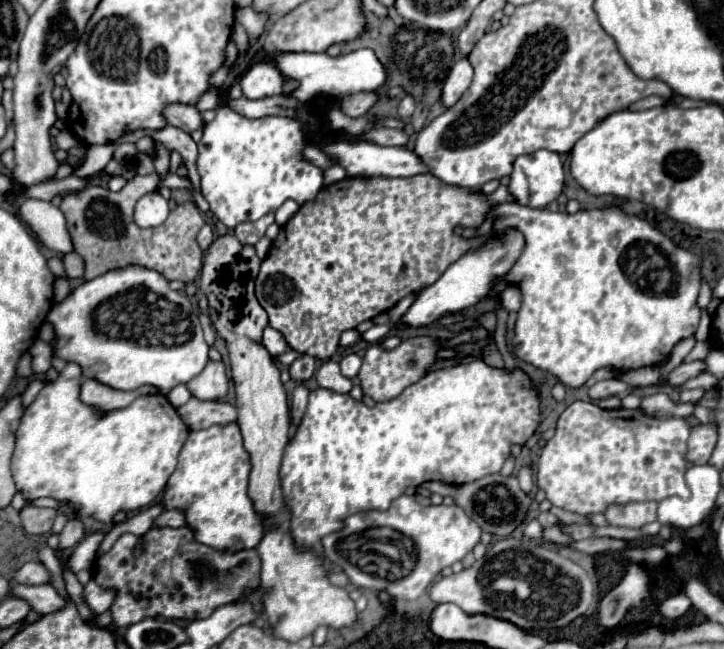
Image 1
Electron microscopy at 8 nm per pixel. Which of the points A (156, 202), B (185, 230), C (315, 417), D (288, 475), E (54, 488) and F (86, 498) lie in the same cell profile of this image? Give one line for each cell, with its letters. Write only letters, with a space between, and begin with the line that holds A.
A
B
C D
E F

